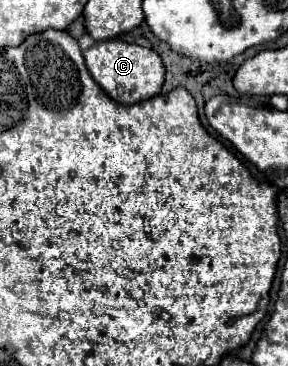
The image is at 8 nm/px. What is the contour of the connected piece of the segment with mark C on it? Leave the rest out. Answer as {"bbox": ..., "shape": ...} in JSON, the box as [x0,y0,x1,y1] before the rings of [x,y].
{"bbox":[83,39,165,105],"shape":[[[109,39],[109,41],[99,41],[93,47],[85,49],[83,57],[93,79],[117,103],[131,105],[131,103],[151,99],[153,95],[161,93],[165,67],[163,67],[161,57],[153,49],[145,49],[141,45],[127,43],[121,39]]]}

